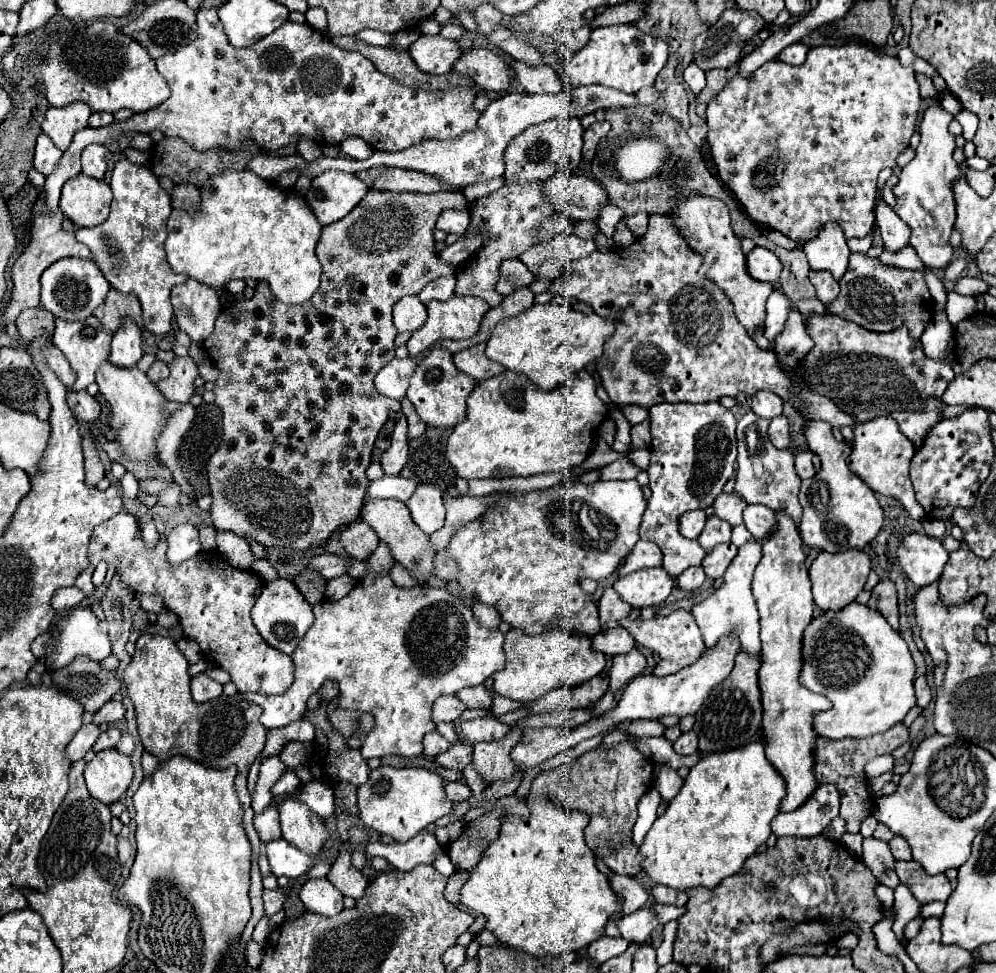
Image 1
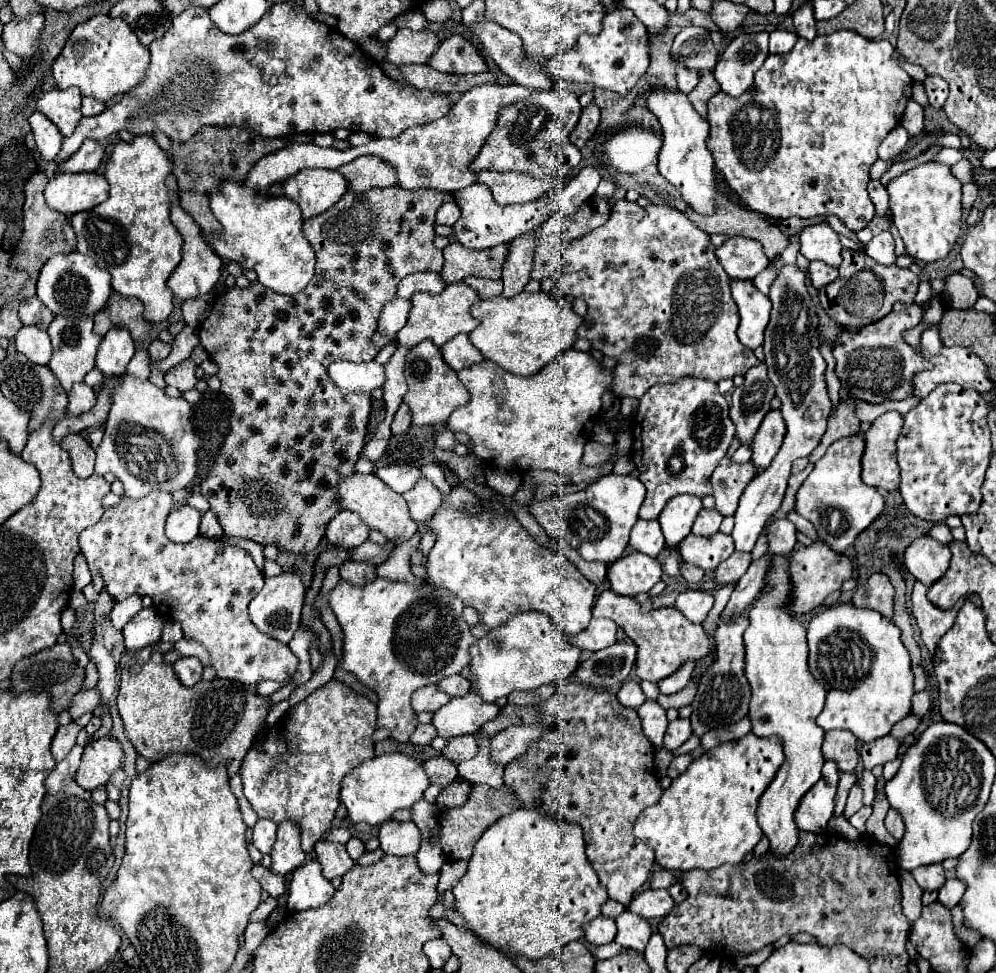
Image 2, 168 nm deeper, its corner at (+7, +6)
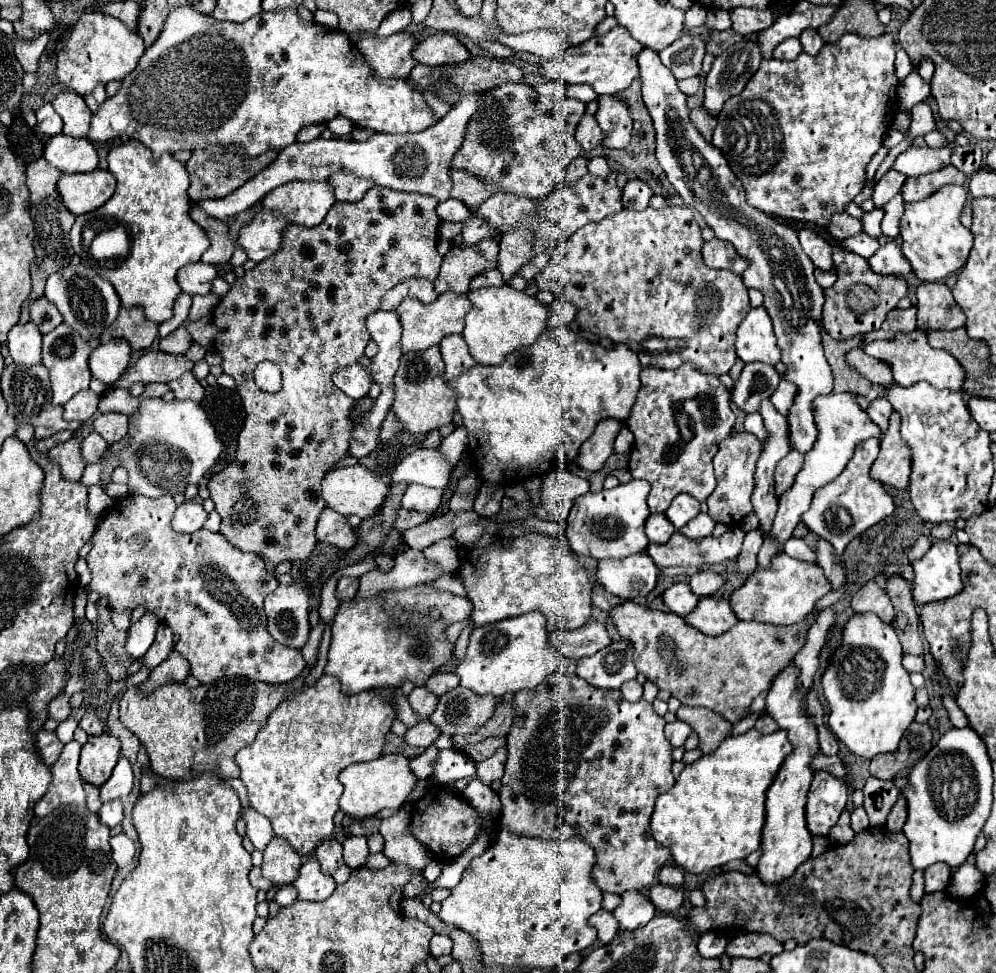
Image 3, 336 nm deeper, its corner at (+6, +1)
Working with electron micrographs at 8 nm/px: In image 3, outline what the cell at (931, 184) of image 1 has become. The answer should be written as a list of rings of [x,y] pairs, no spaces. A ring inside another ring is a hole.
[[[948,185],[930,195],[930,199],[904,205],[906,211],[900,221],[900,235],[904,239],[902,253],[920,281],[944,281],[966,263],[974,245],[974,235],[960,223],[964,203],[966,189],[960,185]]]

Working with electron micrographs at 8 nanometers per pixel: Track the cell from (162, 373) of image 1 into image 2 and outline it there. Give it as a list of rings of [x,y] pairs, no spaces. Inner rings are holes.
[[[153,340],[151,344],[149,344],[149,356],[151,356],[151,360],[163,360],[165,356],[169,356],[169,352],[171,352],[171,344],[163,344],[161,340]]]

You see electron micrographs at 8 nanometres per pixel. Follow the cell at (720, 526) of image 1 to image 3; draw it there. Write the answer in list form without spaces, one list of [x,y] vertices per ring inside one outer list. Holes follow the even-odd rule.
[[[700,513],[696,515],[690,523],[686,523],[686,527],[682,527],[682,535],[688,539],[704,539],[710,537],[714,531],[714,519],[708,513]]]

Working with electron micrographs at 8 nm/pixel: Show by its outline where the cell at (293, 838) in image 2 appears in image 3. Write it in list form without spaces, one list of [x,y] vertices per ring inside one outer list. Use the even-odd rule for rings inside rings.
[[[272,837],[264,849],[264,861],[260,869],[262,875],[270,879],[274,887],[280,887],[296,881],[300,865],[302,865],[300,855],[284,839]]]

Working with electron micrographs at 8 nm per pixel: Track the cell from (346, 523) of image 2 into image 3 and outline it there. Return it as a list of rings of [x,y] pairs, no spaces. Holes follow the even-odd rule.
[[[324,507],[316,523],[318,541],[336,545],[338,549],[352,549],[356,545],[354,529],[348,525],[344,515],[338,515],[330,507]]]

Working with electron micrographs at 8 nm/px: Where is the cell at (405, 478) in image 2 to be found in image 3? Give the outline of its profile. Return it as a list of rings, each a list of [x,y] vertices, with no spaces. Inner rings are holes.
[[[422,447],[402,459],[402,463],[392,473],[392,483],[420,483],[420,485],[444,489],[448,485],[450,471],[452,471],[452,467],[450,467],[448,459],[440,453],[440,447]]]

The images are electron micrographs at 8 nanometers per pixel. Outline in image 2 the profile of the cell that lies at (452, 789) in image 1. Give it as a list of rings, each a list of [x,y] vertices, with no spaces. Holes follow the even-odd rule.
[[[445,756],[427,760],[427,762],[423,764],[423,768],[425,768],[431,784],[437,784],[437,786],[441,786],[441,788],[447,788],[451,782],[455,782],[455,780],[459,778],[457,766],[455,766],[451,760],[447,760]]]

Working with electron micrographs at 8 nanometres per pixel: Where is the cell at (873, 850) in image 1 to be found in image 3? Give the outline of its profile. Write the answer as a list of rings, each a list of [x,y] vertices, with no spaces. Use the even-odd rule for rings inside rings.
[[[842,811],[838,823],[836,823],[836,825],[832,827],[832,831],[830,831],[830,837],[832,837],[836,843],[840,843],[840,845],[846,845],[846,843],[850,843],[850,841],[854,839],[854,831],[852,831],[852,827],[850,827],[850,813],[848,813],[848,811]]]

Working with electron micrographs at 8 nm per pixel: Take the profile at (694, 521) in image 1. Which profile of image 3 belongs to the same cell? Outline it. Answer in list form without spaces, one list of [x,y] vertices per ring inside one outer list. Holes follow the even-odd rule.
[[[676,495],[670,507],[666,509],[666,517],[672,521],[676,529],[684,527],[698,513],[700,513],[700,503],[692,495]]]

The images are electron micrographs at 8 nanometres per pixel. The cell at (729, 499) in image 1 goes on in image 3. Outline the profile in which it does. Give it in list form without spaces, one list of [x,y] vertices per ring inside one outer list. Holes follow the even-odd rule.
[[[748,431],[730,433],[718,445],[718,451],[716,451],[714,459],[712,459],[714,475],[716,475],[718,483],[716,483],[714,493],[706,499],[706,503],[708,503],[708,515],[716,523],[724,523],[728,527],[736,527],[752,511],[750,495],[754,491],[754,467],[756,467],[756,461],[758,461],[760,453],[762,453],[762,443],[758,441],[756,435],[752,435]]]

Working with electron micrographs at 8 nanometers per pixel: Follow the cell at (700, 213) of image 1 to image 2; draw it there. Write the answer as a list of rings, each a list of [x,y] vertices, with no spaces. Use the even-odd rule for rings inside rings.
[[[731,280],[731,296],[739,308],[741,318],[737,336],[747,348],[755,350],[763,344],[763,330],[769,322],[771,302],[755,288],[753,282],[741,280]]]

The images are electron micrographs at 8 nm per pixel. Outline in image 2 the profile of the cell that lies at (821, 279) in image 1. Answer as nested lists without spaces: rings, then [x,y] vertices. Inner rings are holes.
[[[811,262],[809,264],[809,274],[811,274],[811,284],[813,288],[821,288],[827,286],[829,282],[833,282],[837,278],[837,268],[825,264],[825,262]]]

